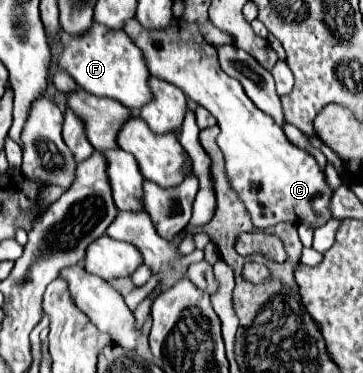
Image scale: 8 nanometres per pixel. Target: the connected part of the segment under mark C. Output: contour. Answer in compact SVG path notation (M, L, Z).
M131 18L123 30L141 48L153 76L175 84L187 98L201 104L217 118L221 128L217 146L225 158L225 174L231 188L245 204L255 228L263 230L279 222L307 222L317 228L331 218L329 200L333 192L329 190L315 158L293 146L275 120L247 98L241 82L221 70L217 50L203 38L199 24L173 18L171 28L163 28L163 32L147 32L139 20Z

